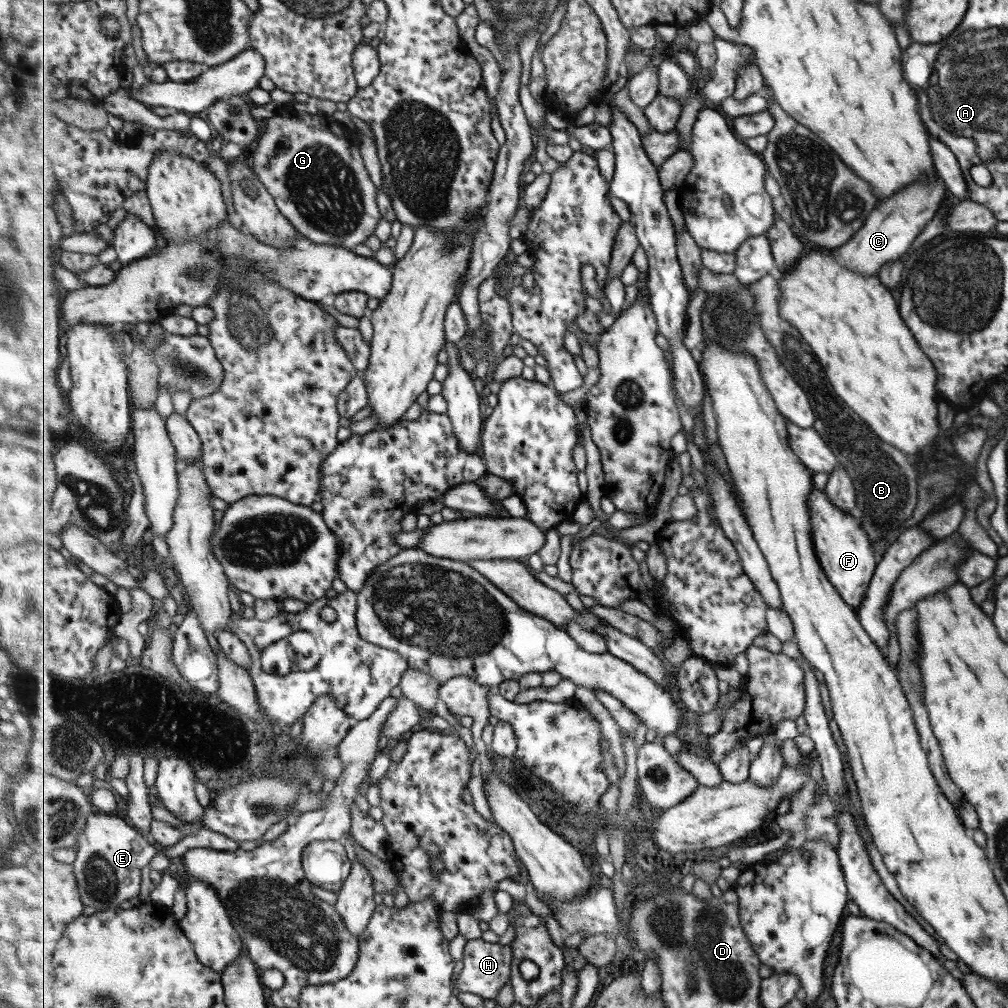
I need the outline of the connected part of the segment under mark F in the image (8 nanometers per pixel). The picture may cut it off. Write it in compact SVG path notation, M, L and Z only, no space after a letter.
M812 481L811 492L809 492L809 511L811 511L813 545L823 571L843 599L850 605L859 607L877 561L868 536L861 529L860 520L857 515L844 513L834 505L828 499L824 489L819 490L813 487Z

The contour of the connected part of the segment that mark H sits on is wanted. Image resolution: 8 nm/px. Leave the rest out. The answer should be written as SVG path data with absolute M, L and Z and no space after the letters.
M469 939L463 951L463 968L457 980L457 990L471 992L481 999L495 1000L505 984L512 980L514 946Z

